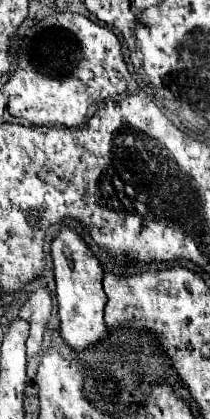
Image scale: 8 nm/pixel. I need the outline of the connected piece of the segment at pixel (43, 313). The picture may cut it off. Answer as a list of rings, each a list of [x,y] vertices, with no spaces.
[[[36,289],[32,297],[20,309],[20,317],[30,323],[30,337],[28,337],[28,357],[34,357],[42,351],[42,337],[48,327],[48,319],[52,313],[52,301],[46,289]]]

